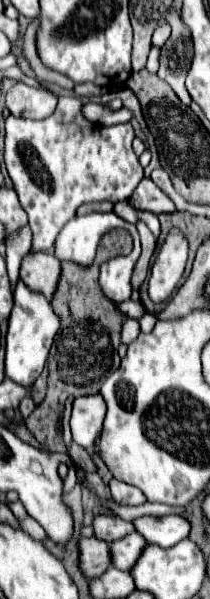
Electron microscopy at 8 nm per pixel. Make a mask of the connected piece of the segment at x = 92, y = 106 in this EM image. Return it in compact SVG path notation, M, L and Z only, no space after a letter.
M91 102L84 105L82 113L89 121L99 123L104 126L127 123L133 117L132 112L125 107L117 111L113 111L105 105Z

